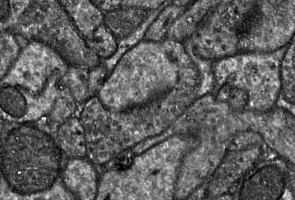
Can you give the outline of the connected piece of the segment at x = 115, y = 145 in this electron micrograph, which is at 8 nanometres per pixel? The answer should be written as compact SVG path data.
M165 39L161 42L165 52L178 66L178 81L169 91L153 98L145 104L115 112L107 109L99 97L91 96L77 113L85 133L87 156L93 165L112 165L112 161L124 150L132 148L142 140L162 133L179 117L196 98L199 71L185 50L182 42Z

